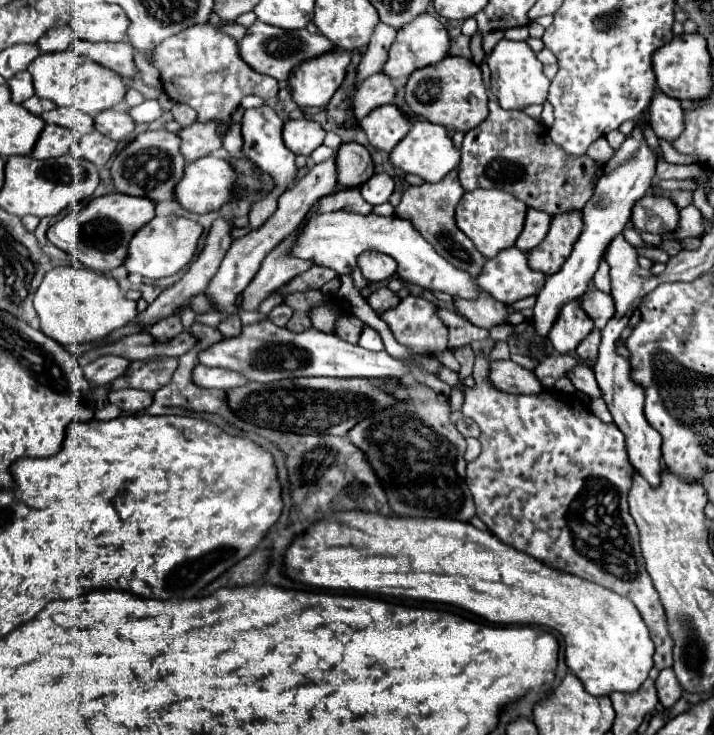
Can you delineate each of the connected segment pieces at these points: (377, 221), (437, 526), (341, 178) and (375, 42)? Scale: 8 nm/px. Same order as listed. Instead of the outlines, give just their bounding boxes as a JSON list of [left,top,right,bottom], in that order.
[[292,211,480,299],[286,513,654,695],[336,143,374,187],[358,21,396,85]]

